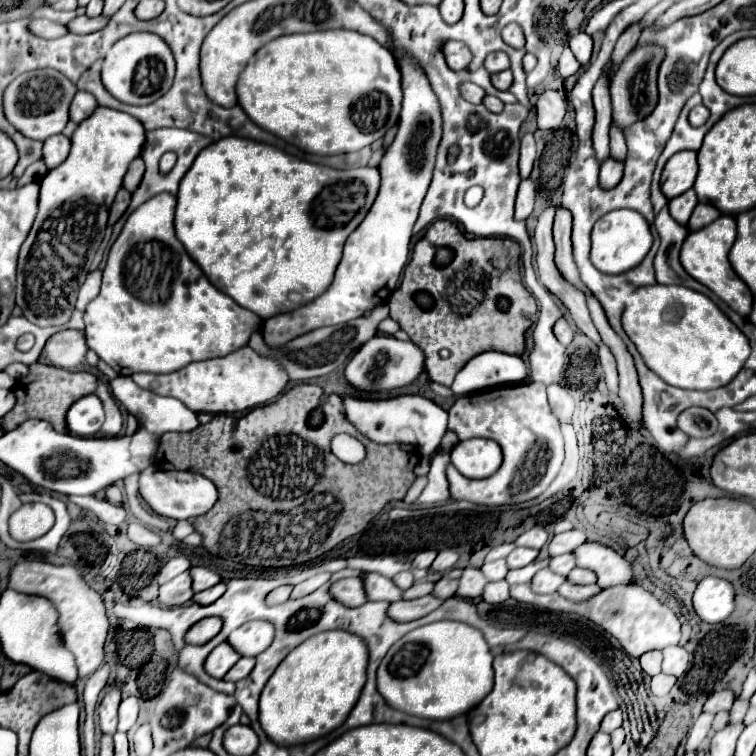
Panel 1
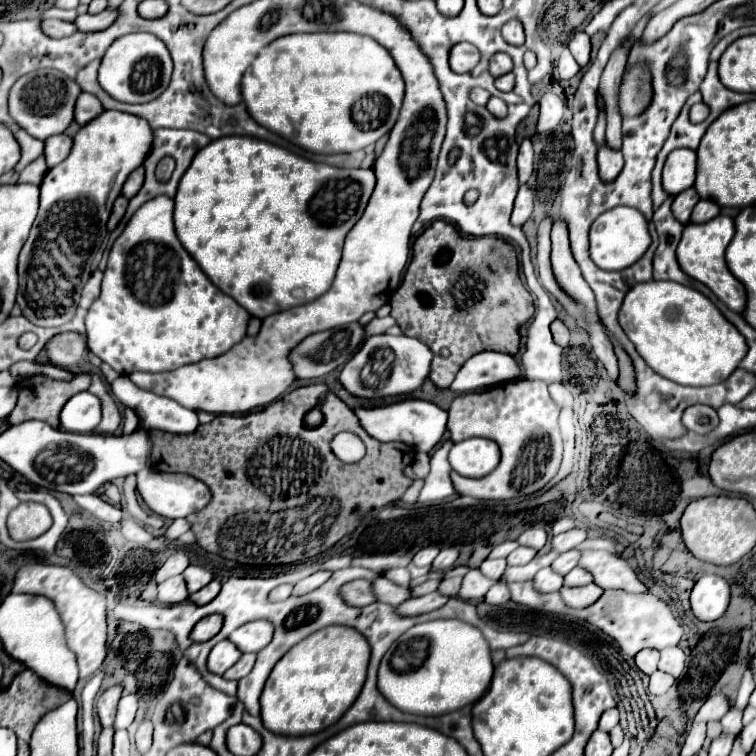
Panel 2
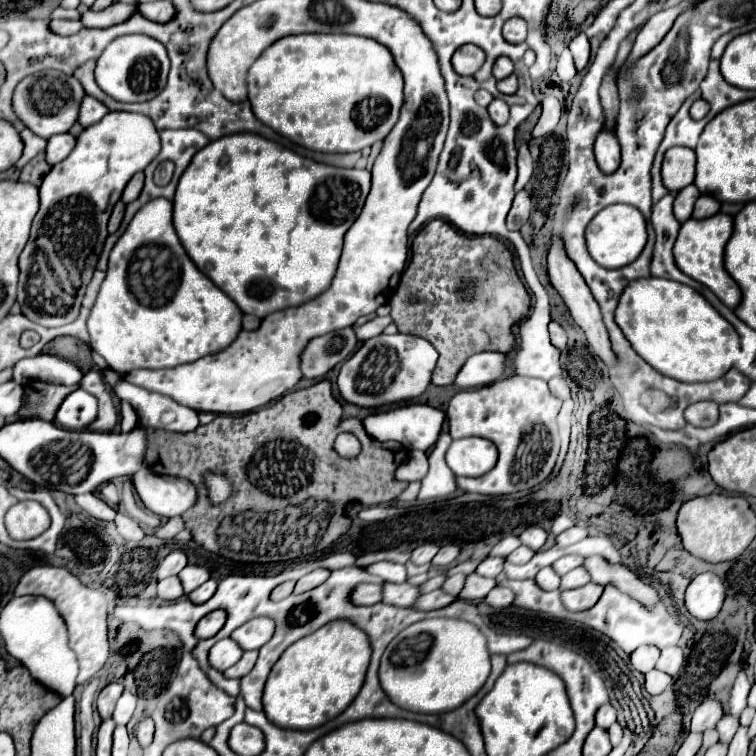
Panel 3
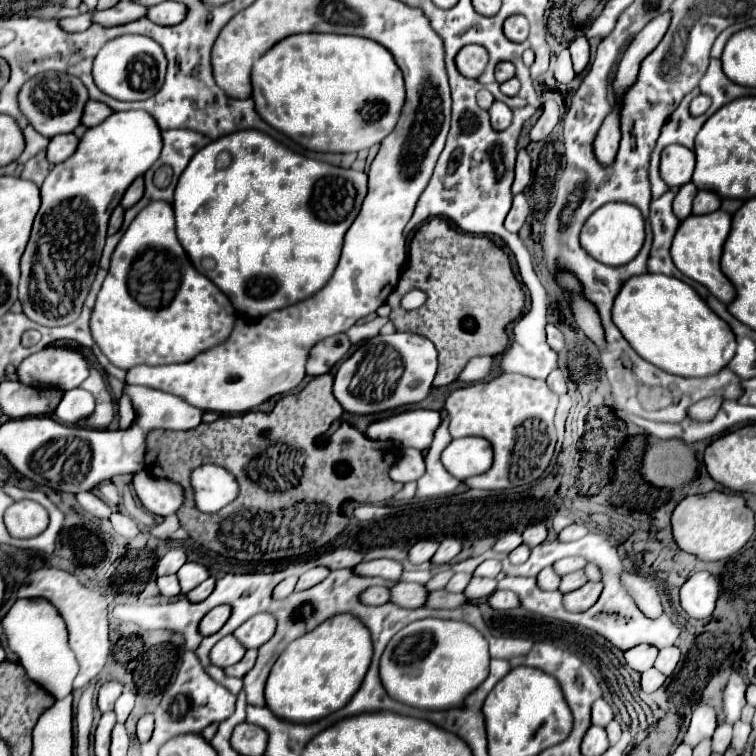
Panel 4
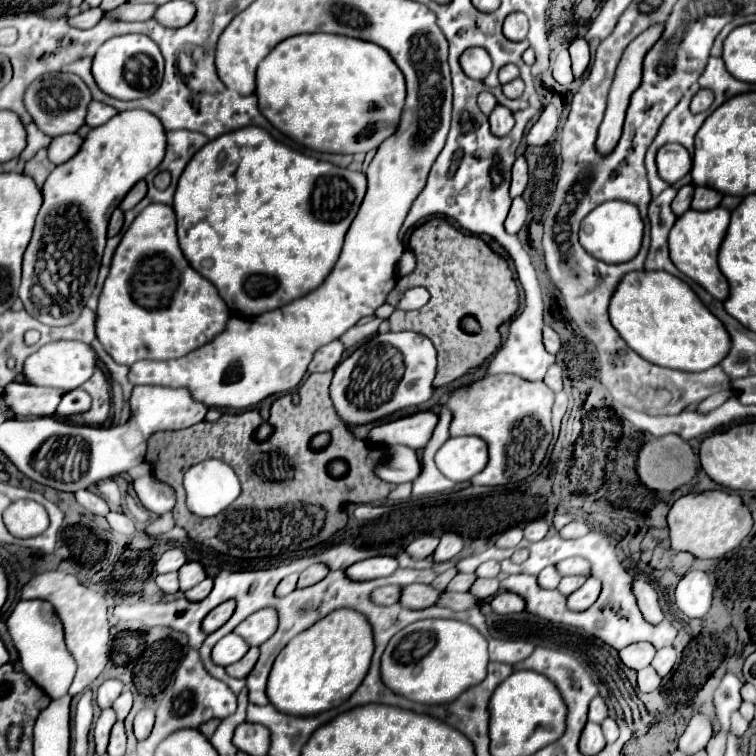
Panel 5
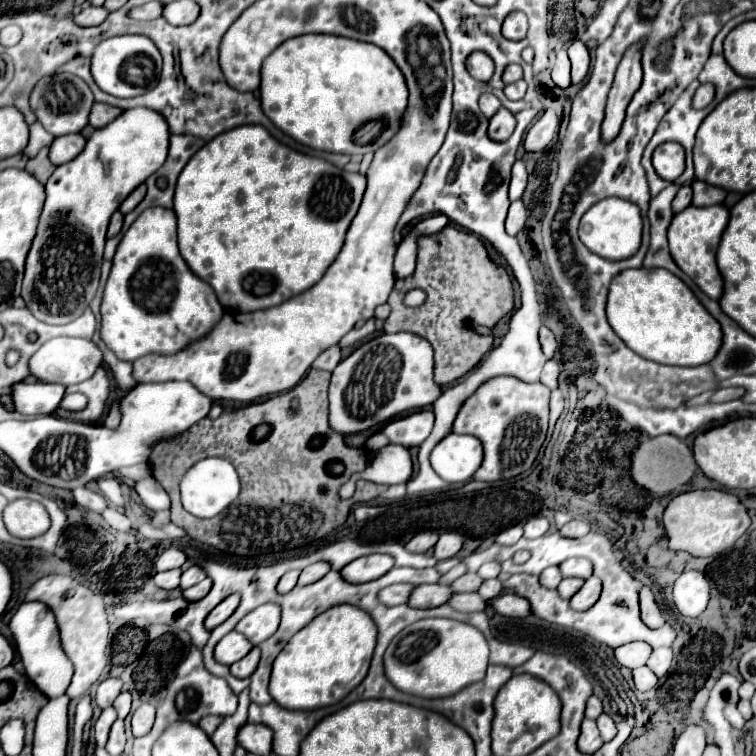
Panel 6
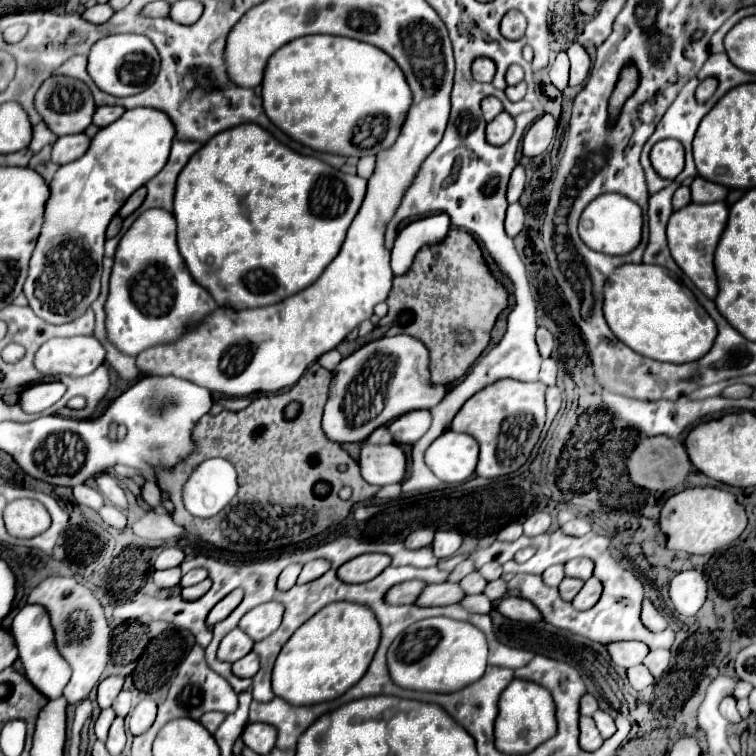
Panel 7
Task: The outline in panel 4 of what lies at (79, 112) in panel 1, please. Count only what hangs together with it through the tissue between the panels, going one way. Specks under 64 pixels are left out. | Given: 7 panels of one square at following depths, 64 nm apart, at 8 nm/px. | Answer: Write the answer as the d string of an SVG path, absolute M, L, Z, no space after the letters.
M88 100L86 106L84 106L82 124L84 124L86 128L98 126L98 124L100 124L102 120L106 120L110 114L112 114L112 110L110 110L106 104L102 104L102 102L98 102L98 100Z

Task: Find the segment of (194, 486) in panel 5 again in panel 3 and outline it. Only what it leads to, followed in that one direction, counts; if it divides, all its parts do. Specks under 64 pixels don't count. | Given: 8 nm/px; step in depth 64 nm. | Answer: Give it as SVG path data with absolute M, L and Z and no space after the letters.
M206 474L206 484L210 488L210 498L214 504L224 502L232 492L230 482L222 474Z

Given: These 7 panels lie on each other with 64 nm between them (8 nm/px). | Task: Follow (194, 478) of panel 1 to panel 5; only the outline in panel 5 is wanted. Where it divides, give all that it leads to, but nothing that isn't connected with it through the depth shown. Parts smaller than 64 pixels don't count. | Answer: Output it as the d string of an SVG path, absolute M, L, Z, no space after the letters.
M142 476L136 478L132 482L140 502L144 504L146 510L150 510L152 514L166 514L172 512L172 508L176 506L176 492L174 488L170 488L170 484L156 480L154 476Z

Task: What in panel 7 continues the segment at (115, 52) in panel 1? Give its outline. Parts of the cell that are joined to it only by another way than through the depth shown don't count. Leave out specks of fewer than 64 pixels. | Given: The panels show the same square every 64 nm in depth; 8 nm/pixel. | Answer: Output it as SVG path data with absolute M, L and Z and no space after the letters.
M114 34L98 40L88 56L88 74L96 86L112 96L134 96L154 84L160 70L160 56L154 44L140 34Z

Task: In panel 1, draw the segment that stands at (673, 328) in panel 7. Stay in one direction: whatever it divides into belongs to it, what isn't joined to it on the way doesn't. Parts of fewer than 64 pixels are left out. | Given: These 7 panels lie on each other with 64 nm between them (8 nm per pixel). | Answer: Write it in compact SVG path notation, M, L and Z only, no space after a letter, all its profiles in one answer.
M644 286L634 292L634 300L622 314L622 326L628 338L636 344L646 366L658 374L666 384L684 390L714 390L726 386L744 368L750 356L748 338L736 328L734 322L704 294L688 290L686 286Z

